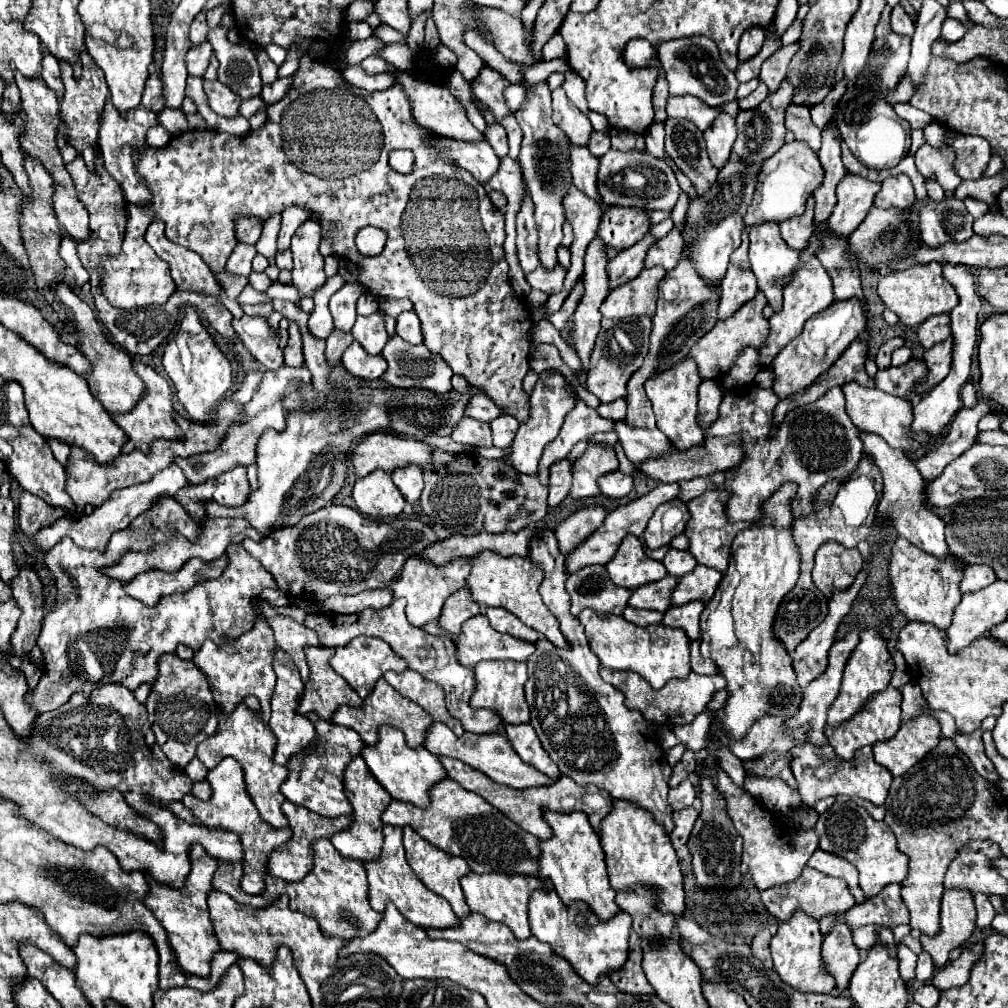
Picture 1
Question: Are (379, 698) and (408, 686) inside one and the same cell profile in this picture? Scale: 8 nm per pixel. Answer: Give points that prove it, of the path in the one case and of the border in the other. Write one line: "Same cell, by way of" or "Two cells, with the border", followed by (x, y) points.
Two cells, with the border (383, 677), (399, 694), (402, 694), (405, 698), (412, 700), (423, 708), (431, 716), (432, 721)

